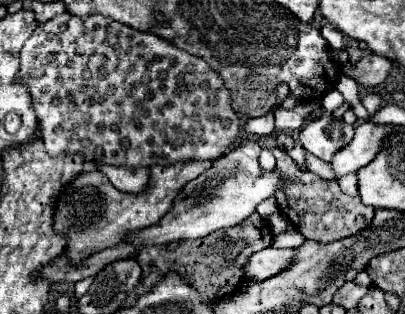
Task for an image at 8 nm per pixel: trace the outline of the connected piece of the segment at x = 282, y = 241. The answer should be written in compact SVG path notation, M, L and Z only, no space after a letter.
M296 228L284 232L284 234L278 234L272 242L274 248L294 248L294 246L300 246L306 238L300 236L300 232L296 232Z

